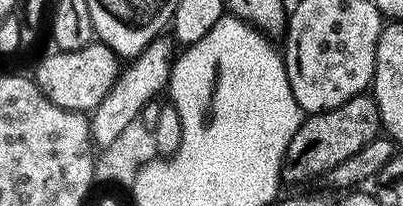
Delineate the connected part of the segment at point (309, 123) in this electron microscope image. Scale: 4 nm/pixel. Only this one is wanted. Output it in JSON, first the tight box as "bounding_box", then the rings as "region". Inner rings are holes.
{"bounding_box":[282,92,382,183],"region":[[[369,92],[359,93],[332,111],[309,114],[288,143],[282,160],[282,181],[288,183],[306,181],[309,177],[321,178],[332,167],[344,163],[344,159],[356,155],[360,147],[379,136],[381,129],[382,116]]]}

